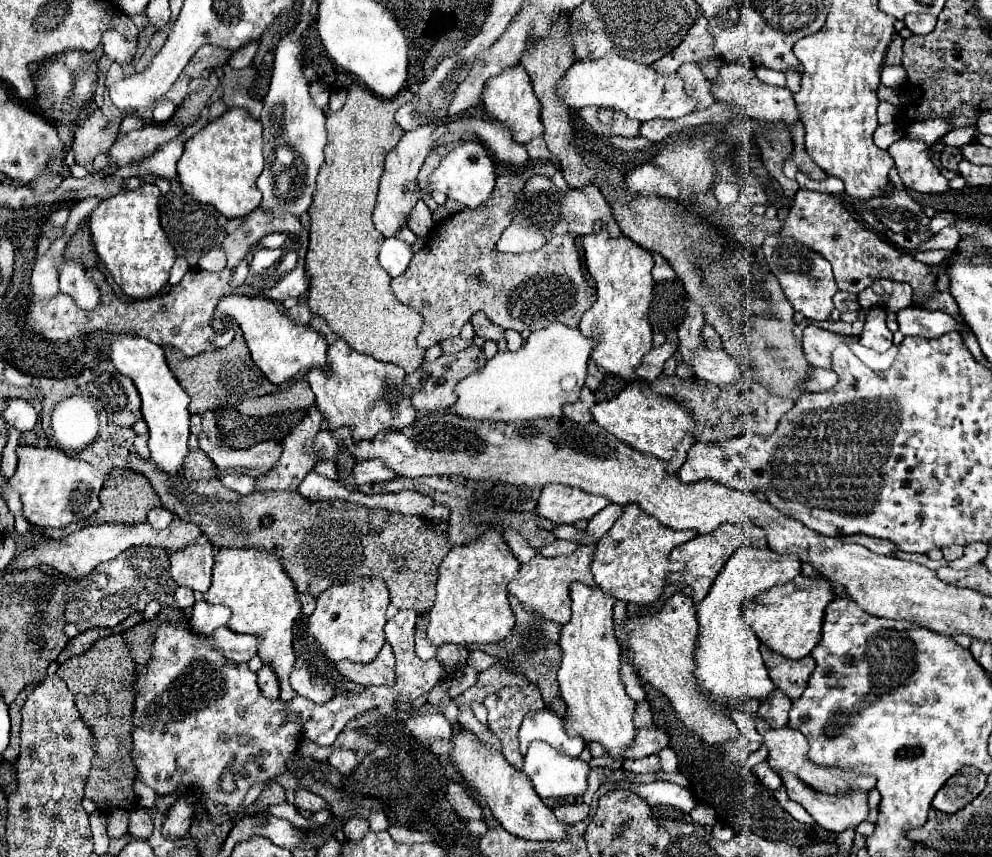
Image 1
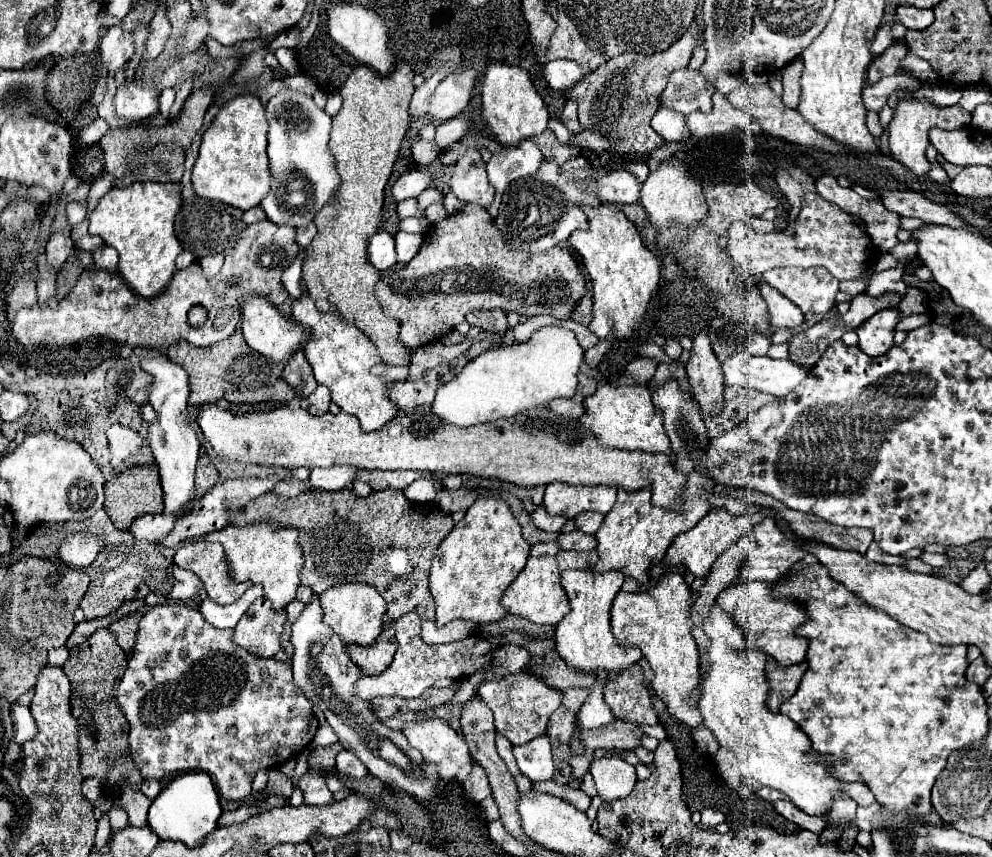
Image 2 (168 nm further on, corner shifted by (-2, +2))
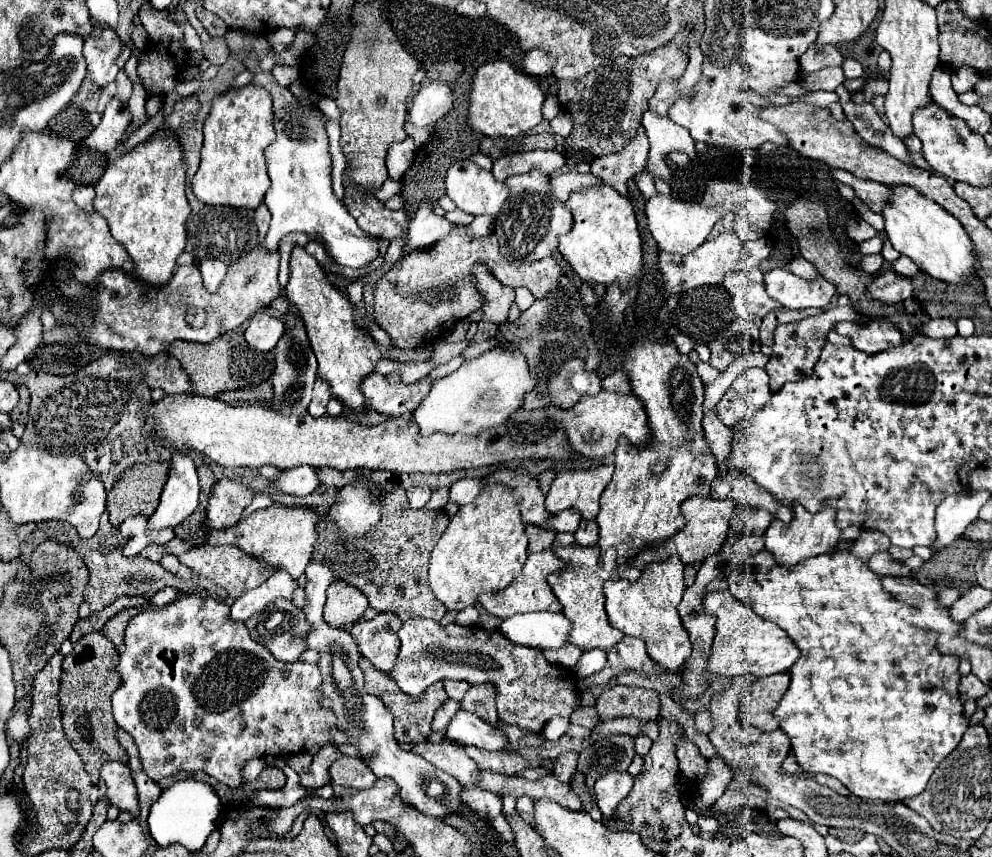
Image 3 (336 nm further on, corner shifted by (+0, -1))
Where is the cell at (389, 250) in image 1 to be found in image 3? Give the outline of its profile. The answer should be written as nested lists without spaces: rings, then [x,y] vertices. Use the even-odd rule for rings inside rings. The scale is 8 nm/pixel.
[[[298,105],[286,107],[286,109],[274,113],[272,125],[276,131],[276,139],[266,149],[268,175],[272,179],[272,187],[268,189],[268,193],[264,197],[264,205],[272,213],[272,223],[270,223],[268,235],[264,237],[264,245],[268,247],[268,251],[276,249],[278,241],[284,235],[302,231],[314,239],[322,237],[322,241],[328,245],[328,251],[336,259],[338,265],[352,267],[352,269],[362,269],[362,267],[370,265],[380,255],[380,245],[378,245],[376,237],[372,237],[370,233],[366,233],[364,229],[358,227],[356,219],[348,213],[344,203],[332,191],[332,157],[328,153],[328,133],[326,133],[326,123],[322,119],[322,113],[316,109],[298,107]]]

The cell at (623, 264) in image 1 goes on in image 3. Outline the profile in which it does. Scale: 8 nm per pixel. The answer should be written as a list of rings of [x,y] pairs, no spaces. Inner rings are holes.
[[[604,185],[600,189],[588,189],[582,193],[572,193],[566,201],[574,215],[574,227],[570,233],[560,237],[560,253],[588,285],[612,285],[616,283],[622,293],[630,289],[642,277],[642,243],[636,227],[636,217],[632,205],[616,189]]]

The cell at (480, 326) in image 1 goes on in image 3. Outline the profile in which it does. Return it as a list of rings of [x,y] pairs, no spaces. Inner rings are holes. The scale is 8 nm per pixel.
[[[476,265],[472,269],[472,275],[478,291],[484,293],[484,305],[478,311],[474,311],[468,319],[474,323],[480,321],[490,321],[496,325],[506,323],[510,305],[514,303],[514,289],[504,287],[500,281],[496,281],[496,277],[484,265]]]

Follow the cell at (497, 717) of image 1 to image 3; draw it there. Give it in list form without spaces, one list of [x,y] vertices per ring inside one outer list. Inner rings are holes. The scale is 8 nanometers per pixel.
[[[412,617],[402,623],[398,637],[402,647],[390,677],[406,695],[418,697],[428,685],[440,679],[458,679],[468,681],[470,685],[490,681],[496,689],[498,719],[530,733],[540,733],[546,721],[554,715],[570,717],[574,711],[578,695],[576,675],[570,669],[550,665],[540,649],[514,645],[498,631],[460,625],[448,625],[442,629],[436,621]]]

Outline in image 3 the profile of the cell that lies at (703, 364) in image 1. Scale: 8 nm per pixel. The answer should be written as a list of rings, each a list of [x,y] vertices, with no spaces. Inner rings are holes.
[[[746,369],[734,381],[734,387],[738,387],[740,393],[748,395],[752,399],[752,403],[756,403],[756,407],[762,407],[772,397],[770,377],[764,369]]]

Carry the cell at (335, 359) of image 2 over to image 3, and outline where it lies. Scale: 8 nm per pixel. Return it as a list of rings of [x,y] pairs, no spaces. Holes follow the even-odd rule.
[[[294,247],[290,257],[290,281],[286,285],[286,297],[290,305],[298,309],[298,315],[304,321],[308,341],[318,359],[318,377],[330,385],[330,395],[340,399],[346,409],[352,413],[362,413],[366,405],[364,393],[360,393],[360,381],[364,381],[368,373],[374,373],[382,353],[368,333],[356,329],[350,301],[342,291],[332,287],[318,261],[302,247]]]

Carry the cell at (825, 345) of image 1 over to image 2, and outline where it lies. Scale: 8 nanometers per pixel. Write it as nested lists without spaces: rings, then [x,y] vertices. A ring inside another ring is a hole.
[[[758,278],[754,286],[758,288],[760,296],[764,298],[768,306],[768,318],[770,318],[772,328],[798,328],[804,324],[804,314],[798,310],[798,306],[792,304],[768,282],[764,282],[764,278]]]

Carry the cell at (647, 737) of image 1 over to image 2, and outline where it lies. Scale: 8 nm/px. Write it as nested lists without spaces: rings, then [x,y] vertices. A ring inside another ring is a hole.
[[[614,722],[608,726],[600,726],[600,728],[592,728],[592,730],[580,730],[580,740],[584,742],[586,750],[594,752],[594,750],[612,750],[612,748],[620,748],[620,750],[634,750],[636,746],[640,746],[640,738],[644,734],[630,722]]]

